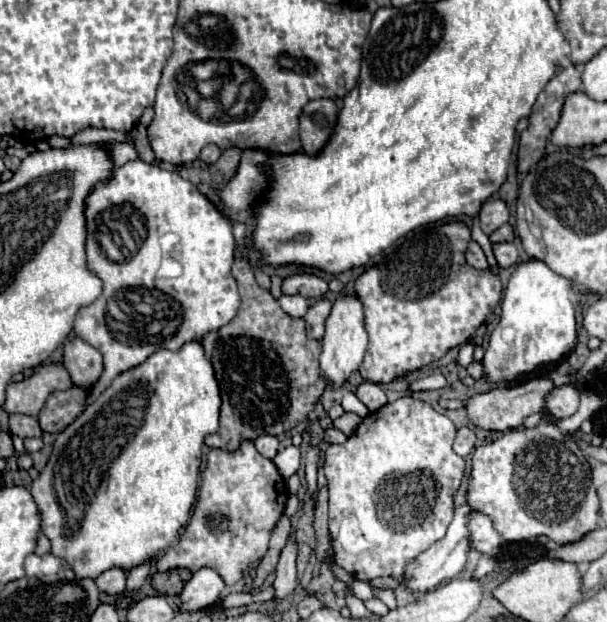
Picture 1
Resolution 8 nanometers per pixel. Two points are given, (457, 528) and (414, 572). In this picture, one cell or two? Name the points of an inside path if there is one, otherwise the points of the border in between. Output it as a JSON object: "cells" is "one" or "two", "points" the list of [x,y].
{"cells":"one","points":[[418,572]]}

